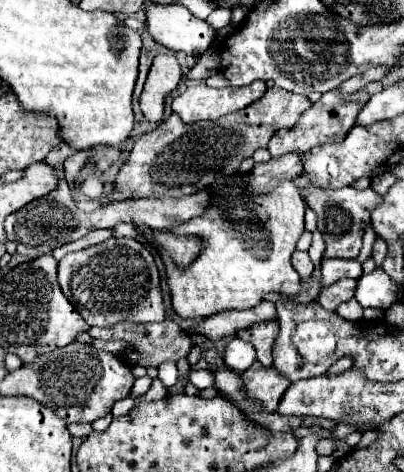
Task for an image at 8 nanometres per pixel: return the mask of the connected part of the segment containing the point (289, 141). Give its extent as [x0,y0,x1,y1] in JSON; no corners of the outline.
[268,81,382,157]

